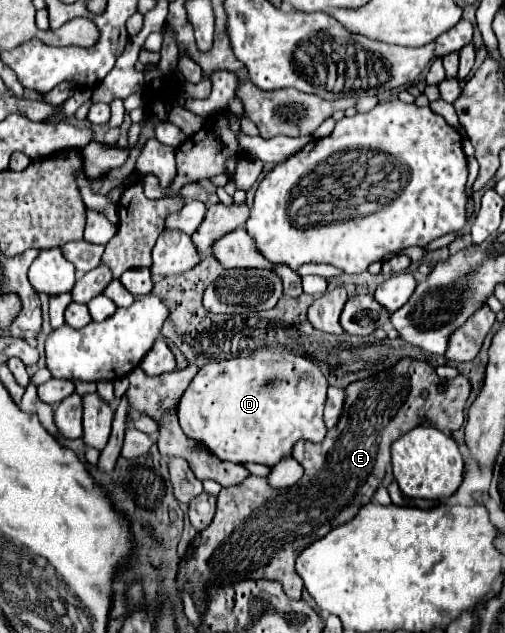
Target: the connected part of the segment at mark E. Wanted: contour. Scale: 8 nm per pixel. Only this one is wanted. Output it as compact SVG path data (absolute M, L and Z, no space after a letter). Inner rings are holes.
M410 359L400 361L392 371L348 385L344 413L326 439L322 443L298 441L294 445L292 457L304 467L304 475L296 485L276 489L264 477L250 475L240 485L222 487L212 525L192 541L196 547L192 559L180 563L180 591L188 579L198 611L206 609L206 585L210 581L272 579L282 583L286 595L300 599L304 583L294 569L300 551L336 525L350 521L372 499L390 463L392 443L414 429L422 417L428 417L438 429L460 429L470 391L466 375L442 381L432 367L428 369L426 361ZM332 505L334 511L330 511Z

